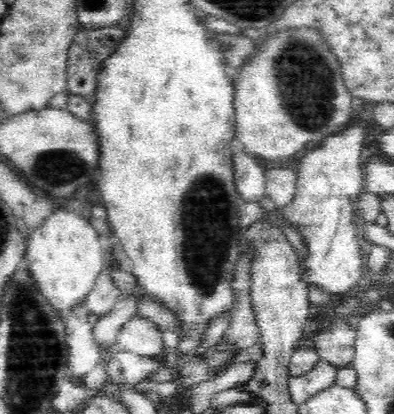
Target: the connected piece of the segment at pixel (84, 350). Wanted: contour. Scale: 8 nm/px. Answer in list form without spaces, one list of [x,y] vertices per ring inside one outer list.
[[[80,305],[65,318],[66,346],[70,350],[67,364],[69,382],[82,380],[101,361],[101,347],[96,342],[89,315],[85,305]]]

